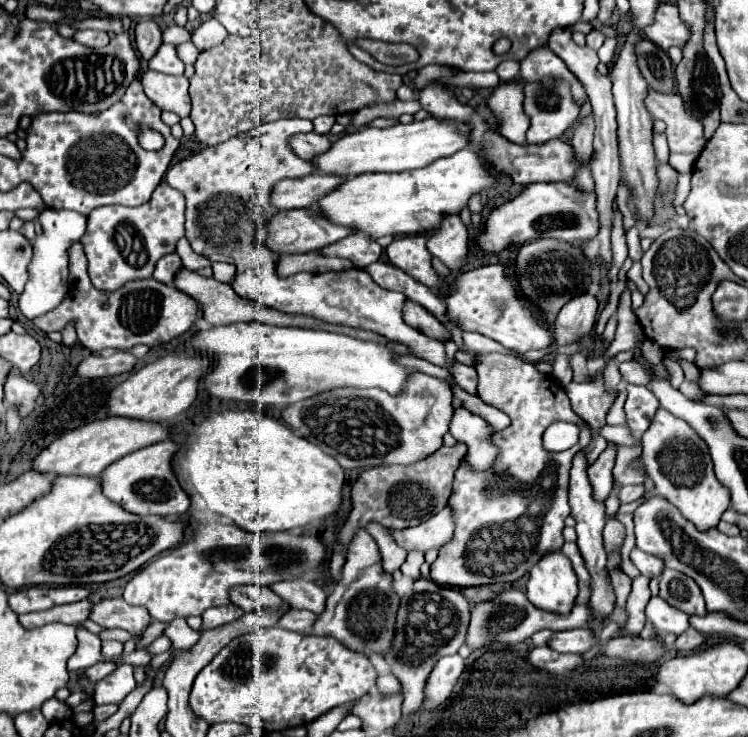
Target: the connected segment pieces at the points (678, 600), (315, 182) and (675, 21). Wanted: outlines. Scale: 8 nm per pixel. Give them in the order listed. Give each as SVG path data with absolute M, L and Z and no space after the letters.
M663 570L659 582L659 596L671 606L687 612L689 616L707 616L705 600L699 586L677 570Z
M313 172L303 178L285 178L273 186L269 198L277 210L309 208L319 196L325 196L331 192L331 188L335 188L335 184L341 184L343 180L345 178L327 176L323 172Z
M671 2L659 4L653 26L645 28L645 36L655 42L659 48L669 50L671 46L683 48L691 36L689 26L679 18L677 6Z

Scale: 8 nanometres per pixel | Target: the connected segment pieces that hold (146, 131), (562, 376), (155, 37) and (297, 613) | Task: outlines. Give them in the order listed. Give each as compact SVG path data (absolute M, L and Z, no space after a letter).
M142 126L138 129L138 140L146 150L160 150L164 145L163 136L150 127Z
M557 354L553 362L552 376L556 381L565 387L573 380L573 371L569 364L570 355Z
M141 20L135 28L135 46L143 60L151 60L161 46L161 28L153 20Z
M290 609L278 621L278 626L301 634L309 634L317 615L308 610Z

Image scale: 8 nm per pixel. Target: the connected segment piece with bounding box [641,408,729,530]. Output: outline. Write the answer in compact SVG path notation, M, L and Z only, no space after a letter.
M663 408L655 414L649 430L641 436L643 464L647 476L653 480L653 490L645 496L661 496L671 502L689 522L699 530L717 526L721 514L729 508L729 492L719 484L713 474L713 464L707 452L707 444L691 432L685 420L667 414Z

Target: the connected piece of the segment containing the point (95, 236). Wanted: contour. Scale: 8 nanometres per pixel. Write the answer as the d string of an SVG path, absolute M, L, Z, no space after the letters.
M161 182L155 188L151 200L137 208L129 206L103 206L95 208L87 218L87 230L79 240L83 244L89 276L95 288L111 290L119 288L127 280L147 278L153 274L157 260L165 254L175 252L175 244L183 238L183 222L185 222L185 200L179 190Z

